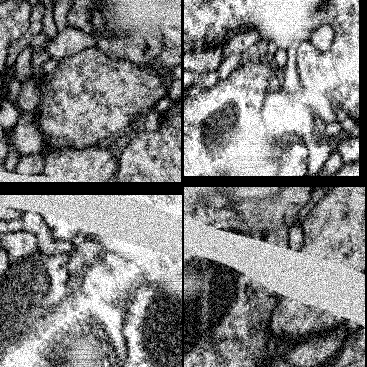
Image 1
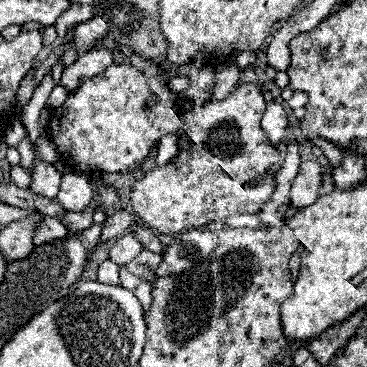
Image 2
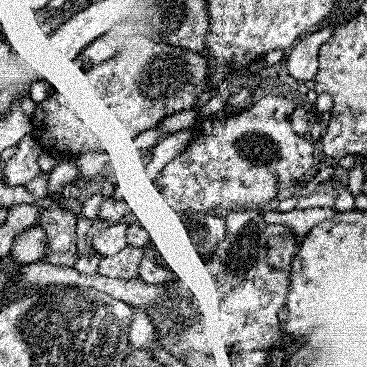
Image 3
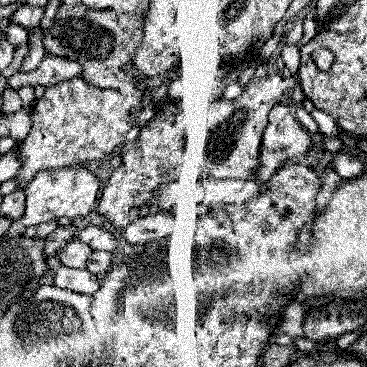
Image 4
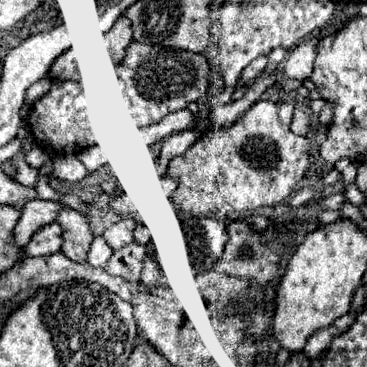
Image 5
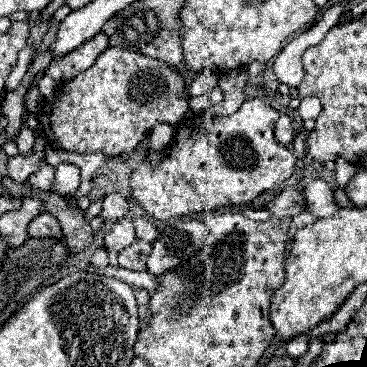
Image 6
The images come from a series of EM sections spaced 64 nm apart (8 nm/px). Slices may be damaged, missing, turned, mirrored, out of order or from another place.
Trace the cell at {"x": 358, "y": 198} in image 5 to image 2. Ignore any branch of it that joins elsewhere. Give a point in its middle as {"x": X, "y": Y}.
{"x": 334, "y": 156}

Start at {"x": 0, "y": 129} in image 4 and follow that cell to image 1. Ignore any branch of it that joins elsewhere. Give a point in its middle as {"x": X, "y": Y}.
{"x": 29, "y": 100}

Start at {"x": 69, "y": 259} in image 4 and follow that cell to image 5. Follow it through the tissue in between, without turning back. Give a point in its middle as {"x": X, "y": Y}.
{"x": 119, "y": 235}

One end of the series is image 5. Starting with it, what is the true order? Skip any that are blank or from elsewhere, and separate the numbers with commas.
5, 3, 6, 2, 1, 4

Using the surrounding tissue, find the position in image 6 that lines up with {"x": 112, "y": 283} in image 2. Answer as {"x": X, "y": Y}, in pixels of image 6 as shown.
{"x": 103, "y": 272}

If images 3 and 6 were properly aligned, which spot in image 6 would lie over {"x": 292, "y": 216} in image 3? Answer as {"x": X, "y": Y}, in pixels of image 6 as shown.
{"x": 280, "y": 222}

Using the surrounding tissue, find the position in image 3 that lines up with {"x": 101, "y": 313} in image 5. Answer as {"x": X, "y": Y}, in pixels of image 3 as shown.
{"x": 93, "y": 319}

